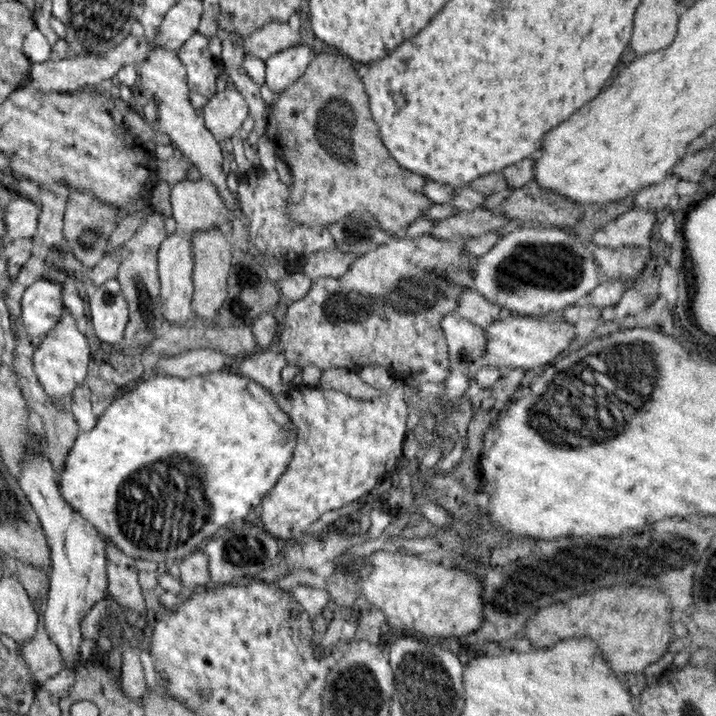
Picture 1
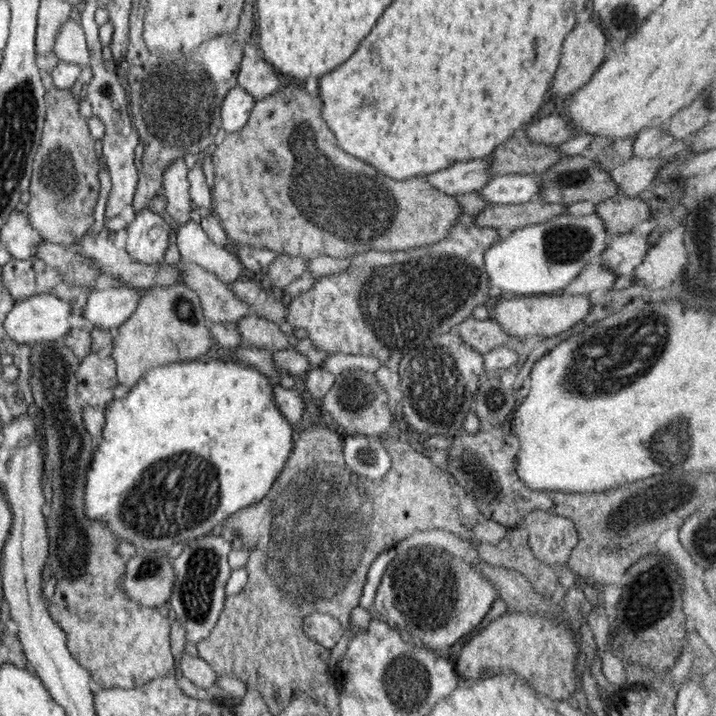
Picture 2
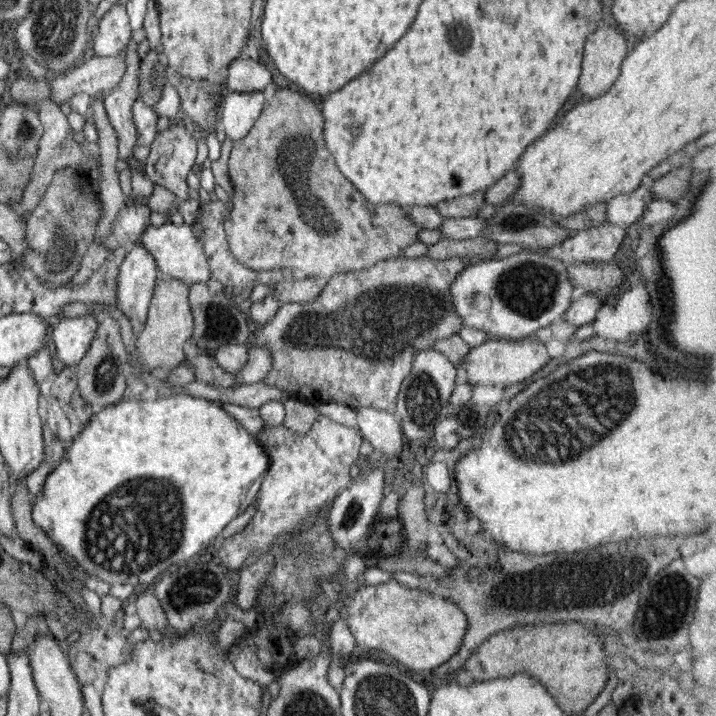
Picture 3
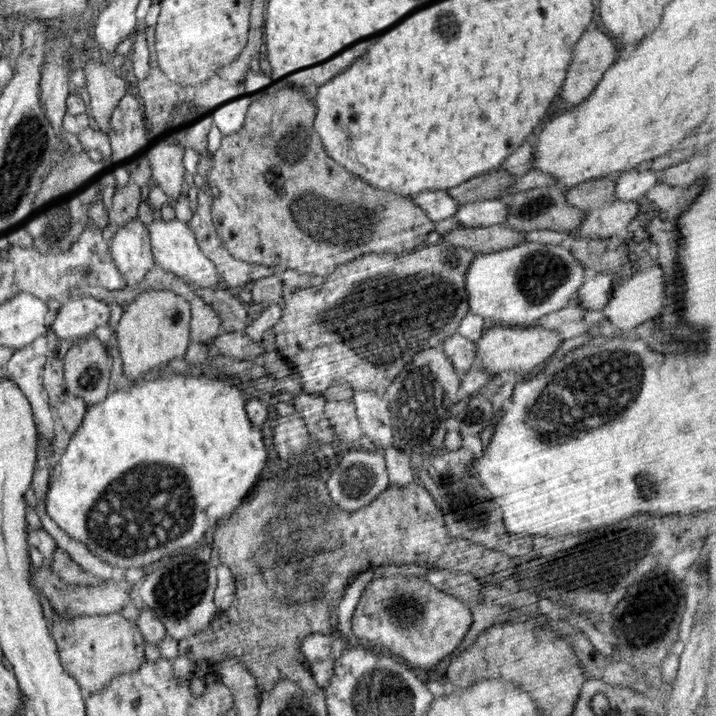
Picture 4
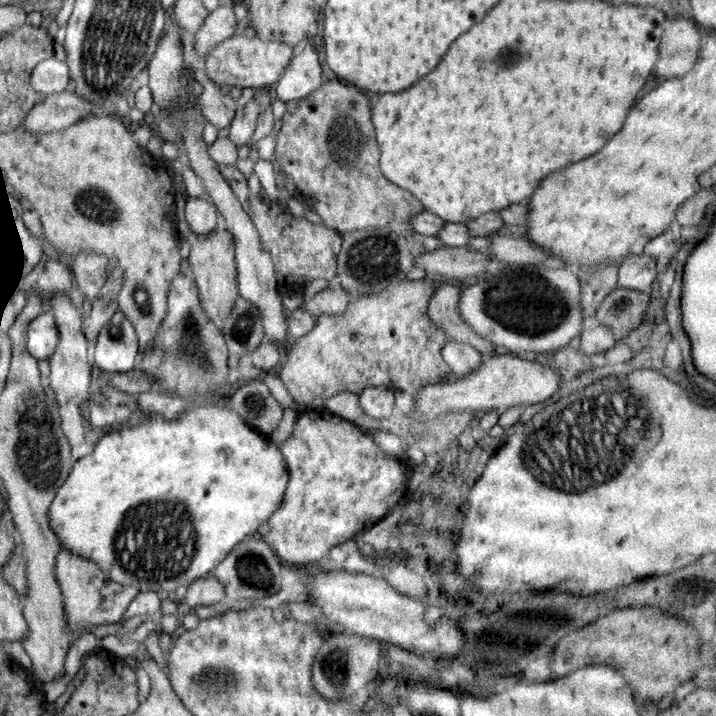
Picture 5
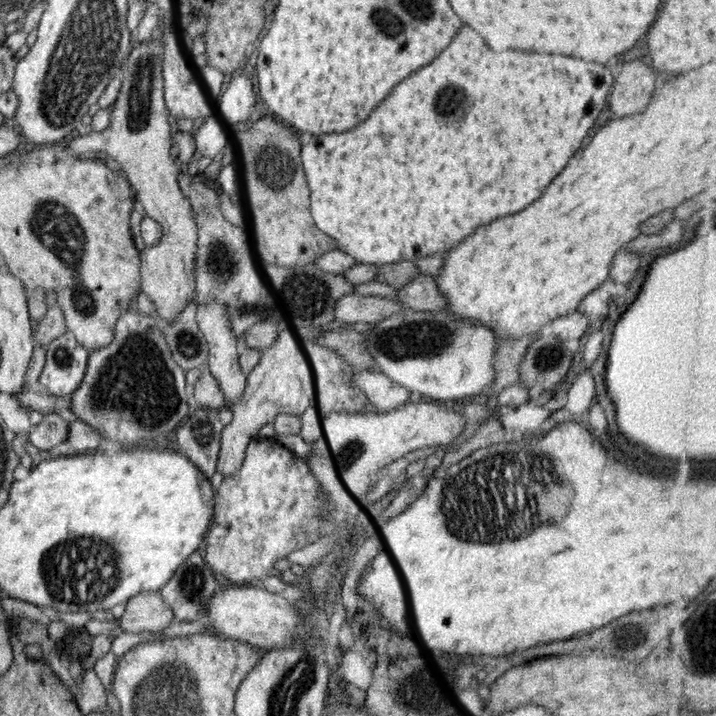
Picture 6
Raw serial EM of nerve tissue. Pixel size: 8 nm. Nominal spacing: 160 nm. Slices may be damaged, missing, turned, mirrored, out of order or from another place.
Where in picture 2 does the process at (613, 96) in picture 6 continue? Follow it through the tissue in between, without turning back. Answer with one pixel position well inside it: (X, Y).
(584, 52)

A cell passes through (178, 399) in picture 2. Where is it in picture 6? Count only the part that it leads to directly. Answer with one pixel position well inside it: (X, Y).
(82, 533)

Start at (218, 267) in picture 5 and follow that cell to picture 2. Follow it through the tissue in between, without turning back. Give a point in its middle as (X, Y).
(169, 327)

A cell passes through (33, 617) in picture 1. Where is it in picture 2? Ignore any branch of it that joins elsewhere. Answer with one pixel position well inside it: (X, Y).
(19, 702)

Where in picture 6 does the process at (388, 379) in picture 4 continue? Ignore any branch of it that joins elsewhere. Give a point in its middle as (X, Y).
(283, 383)

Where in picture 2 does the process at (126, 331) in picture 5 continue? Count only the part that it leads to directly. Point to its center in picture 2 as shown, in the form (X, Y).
(107, 309)

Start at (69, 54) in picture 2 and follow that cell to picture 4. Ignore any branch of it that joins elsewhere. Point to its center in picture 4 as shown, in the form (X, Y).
(106, 88)

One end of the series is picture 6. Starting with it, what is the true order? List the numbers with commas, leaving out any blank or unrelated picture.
6, 5, 1, 3, 4, 2

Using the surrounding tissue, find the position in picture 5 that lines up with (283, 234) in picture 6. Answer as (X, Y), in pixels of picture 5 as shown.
(357, 195)

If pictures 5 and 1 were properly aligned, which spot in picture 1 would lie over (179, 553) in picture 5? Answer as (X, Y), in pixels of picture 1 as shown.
(176, 527)

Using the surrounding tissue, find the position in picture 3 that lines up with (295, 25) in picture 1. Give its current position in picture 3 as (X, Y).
(254, 58)

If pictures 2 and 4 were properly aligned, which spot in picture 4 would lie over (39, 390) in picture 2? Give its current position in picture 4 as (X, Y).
(20, 387)

